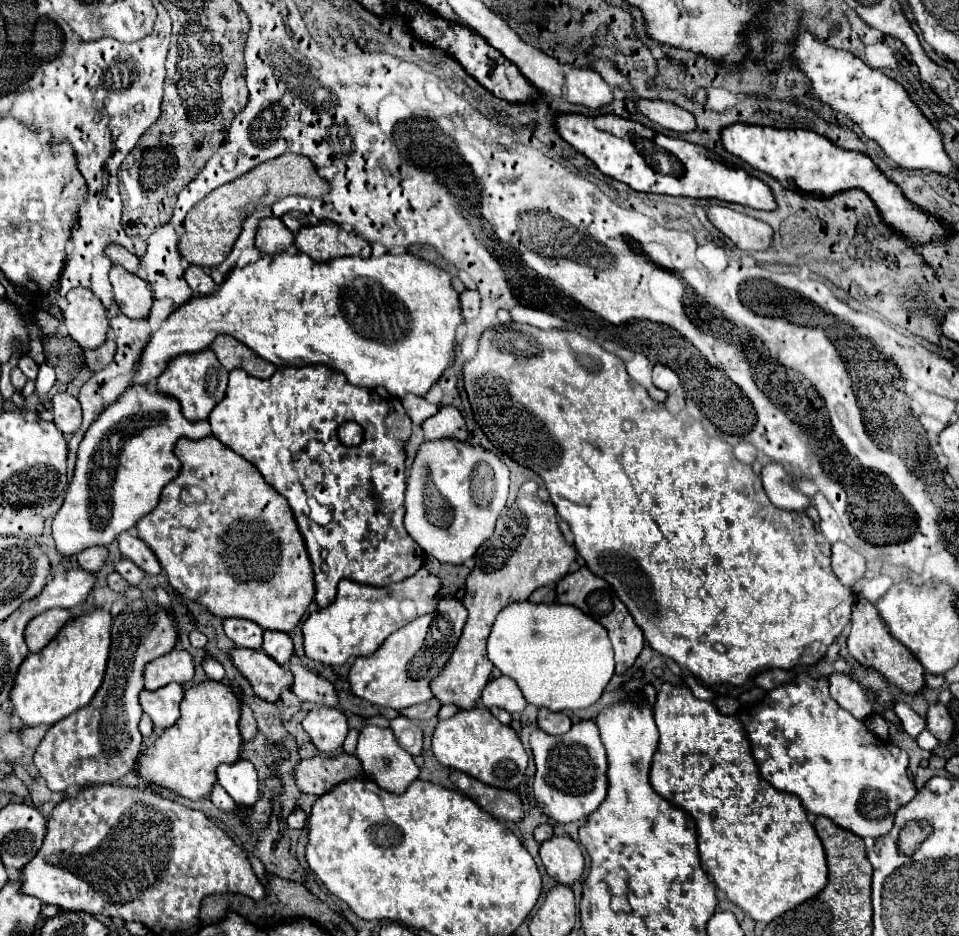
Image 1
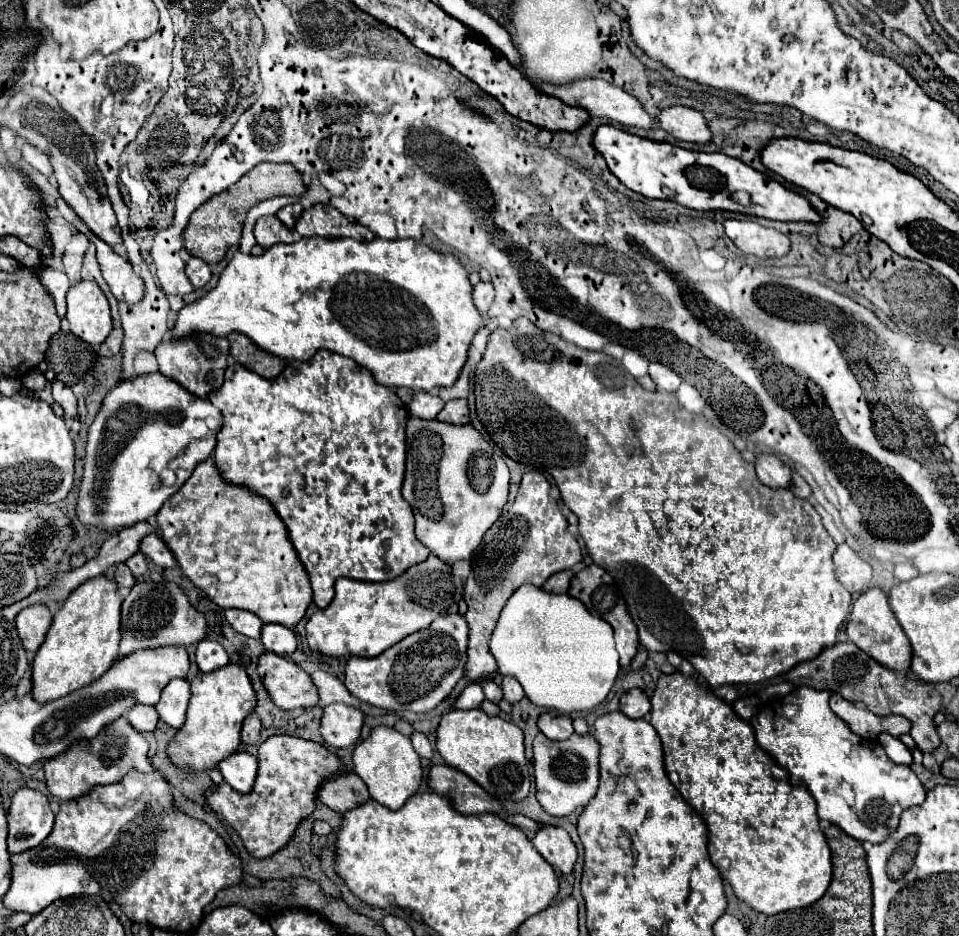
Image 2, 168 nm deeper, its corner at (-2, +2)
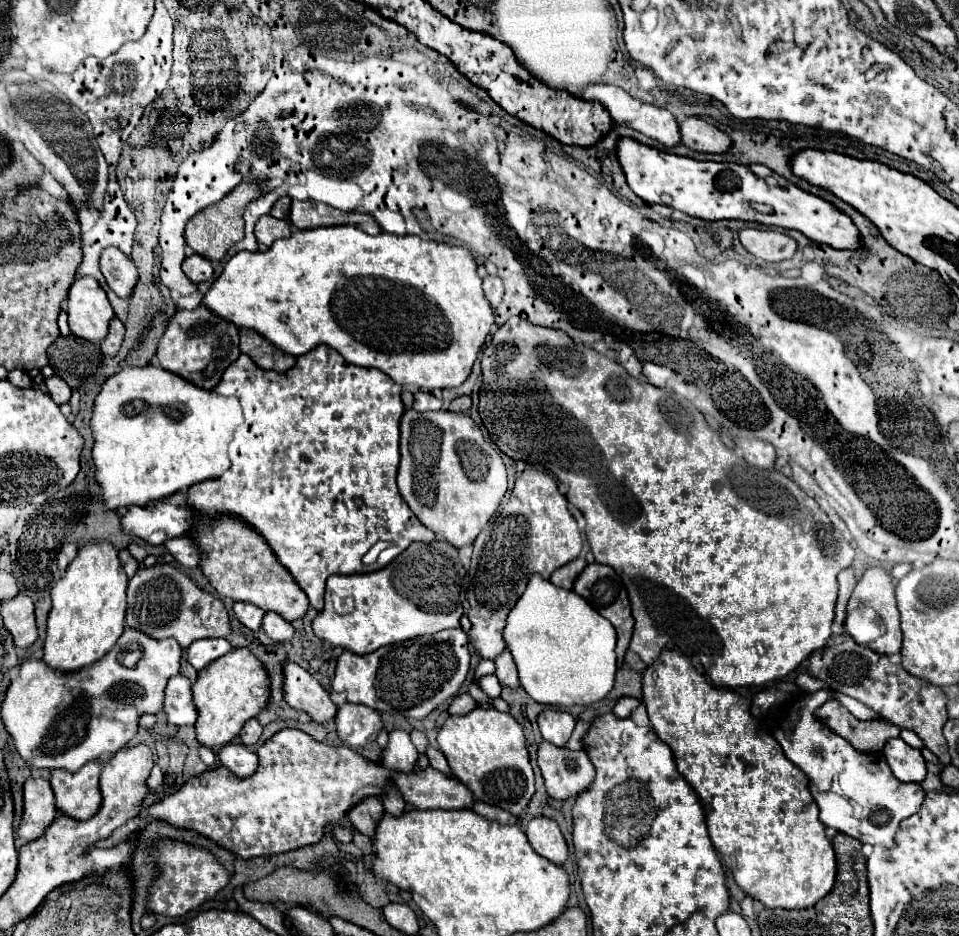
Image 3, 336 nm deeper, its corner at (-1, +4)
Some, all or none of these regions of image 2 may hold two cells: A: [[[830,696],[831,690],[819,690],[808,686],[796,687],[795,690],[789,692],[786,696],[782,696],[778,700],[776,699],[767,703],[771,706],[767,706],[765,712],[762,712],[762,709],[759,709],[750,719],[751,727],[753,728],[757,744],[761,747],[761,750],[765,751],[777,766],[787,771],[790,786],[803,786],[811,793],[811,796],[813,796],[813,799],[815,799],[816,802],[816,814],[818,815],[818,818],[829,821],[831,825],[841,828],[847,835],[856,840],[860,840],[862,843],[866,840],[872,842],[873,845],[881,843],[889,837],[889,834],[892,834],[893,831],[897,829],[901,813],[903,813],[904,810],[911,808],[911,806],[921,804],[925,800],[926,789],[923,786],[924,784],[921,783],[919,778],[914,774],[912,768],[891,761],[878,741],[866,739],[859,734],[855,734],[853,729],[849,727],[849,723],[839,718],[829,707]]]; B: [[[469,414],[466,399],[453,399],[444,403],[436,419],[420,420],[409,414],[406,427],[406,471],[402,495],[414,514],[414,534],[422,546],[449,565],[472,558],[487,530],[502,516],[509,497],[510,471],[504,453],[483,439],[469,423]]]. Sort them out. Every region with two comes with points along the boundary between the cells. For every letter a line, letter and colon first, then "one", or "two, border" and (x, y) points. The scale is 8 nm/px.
A: one
B: two, border (436, 419), (453, 424), (468, 423)

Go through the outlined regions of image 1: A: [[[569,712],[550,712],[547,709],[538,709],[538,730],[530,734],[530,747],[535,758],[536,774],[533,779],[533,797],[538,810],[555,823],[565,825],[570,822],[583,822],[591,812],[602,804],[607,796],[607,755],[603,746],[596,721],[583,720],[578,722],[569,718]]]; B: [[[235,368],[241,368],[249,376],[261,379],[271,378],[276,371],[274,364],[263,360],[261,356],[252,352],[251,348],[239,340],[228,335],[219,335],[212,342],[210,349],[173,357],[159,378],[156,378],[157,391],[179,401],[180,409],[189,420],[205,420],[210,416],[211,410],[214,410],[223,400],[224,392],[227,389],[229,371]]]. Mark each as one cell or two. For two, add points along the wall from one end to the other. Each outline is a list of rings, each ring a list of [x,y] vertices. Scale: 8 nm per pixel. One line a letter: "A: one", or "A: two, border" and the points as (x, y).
A: two, border (575, 721), (566, 732), (561, 734), (551, 734), (538, 729)
B: two, border (209, 349), (218, 360), (228, 371)

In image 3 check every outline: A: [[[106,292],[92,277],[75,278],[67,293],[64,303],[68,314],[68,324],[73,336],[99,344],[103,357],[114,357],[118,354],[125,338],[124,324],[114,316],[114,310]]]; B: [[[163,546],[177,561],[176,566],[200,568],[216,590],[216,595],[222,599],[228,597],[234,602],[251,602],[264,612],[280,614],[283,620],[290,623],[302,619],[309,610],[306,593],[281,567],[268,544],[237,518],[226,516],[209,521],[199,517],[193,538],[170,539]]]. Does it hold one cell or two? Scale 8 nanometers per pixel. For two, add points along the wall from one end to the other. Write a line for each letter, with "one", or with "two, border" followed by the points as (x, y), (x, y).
A: two, border (114, 316), (109, 321), (107, 333), (99, 344)
B: two, border (191, 539), (200, 553), (199, 567)

